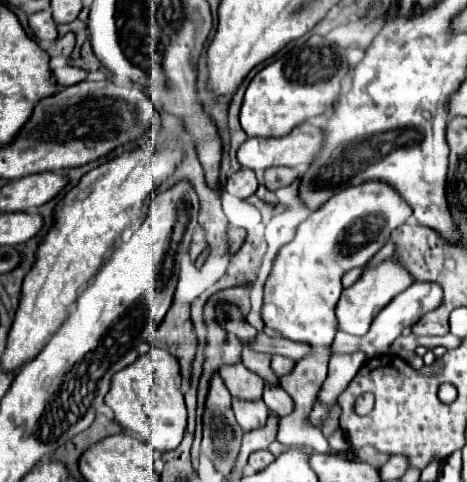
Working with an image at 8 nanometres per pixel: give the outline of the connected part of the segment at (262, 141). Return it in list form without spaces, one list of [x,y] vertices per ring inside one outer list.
[[[312,119],[311,123],[303,122],[297,128],[293,128],[287,136],[281,136],[281,138],[247,138],[237,150],[237,162],[241,164],[241,168],[249,168],[257,174],[265,172],[271,166],[301,168],[313,162],[313,158],[321,150],[321,142],[323,142],[321,128],[317,126],[317,119]]]

